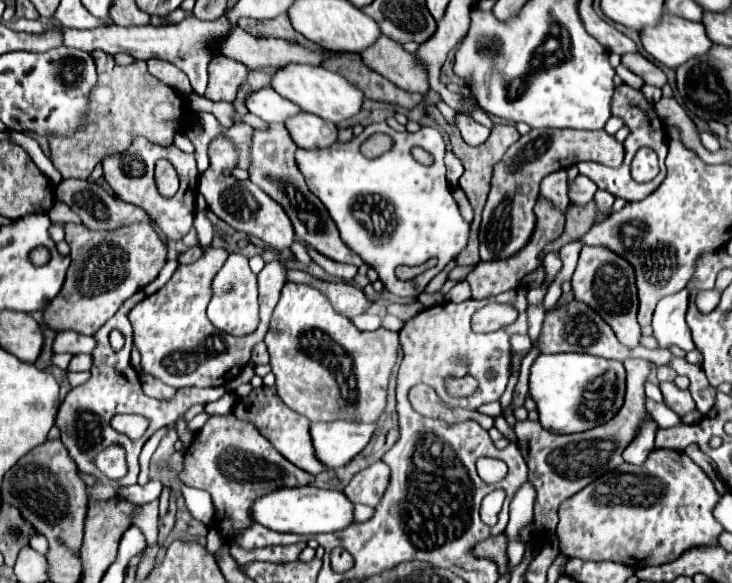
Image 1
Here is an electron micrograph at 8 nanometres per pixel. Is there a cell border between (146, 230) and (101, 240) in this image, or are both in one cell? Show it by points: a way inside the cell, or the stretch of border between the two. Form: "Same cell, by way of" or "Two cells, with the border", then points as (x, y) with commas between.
Same cell, by way of (123, 231)

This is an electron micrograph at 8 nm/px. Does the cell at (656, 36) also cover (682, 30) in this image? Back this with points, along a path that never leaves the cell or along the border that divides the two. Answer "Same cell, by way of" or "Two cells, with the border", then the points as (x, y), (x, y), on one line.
Same cell, by way of (669, 30)

